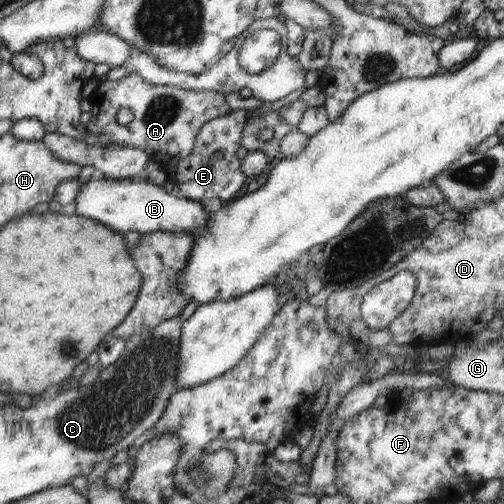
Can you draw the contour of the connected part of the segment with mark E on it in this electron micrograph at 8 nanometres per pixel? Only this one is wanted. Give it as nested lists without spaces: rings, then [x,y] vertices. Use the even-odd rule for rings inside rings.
[[[232,110],[230,114],[213,118],[200,127],[192,152],[169,173],[170,180],[188,199],[202,201],[203,198],[220,198],[226,204],[240,194],[247,176],[242,172],[242,159],[236,152],[241,146],[243,128],[249,116],[246,110]],[[216,152],[222,152],[222,157],[215,157]]]

